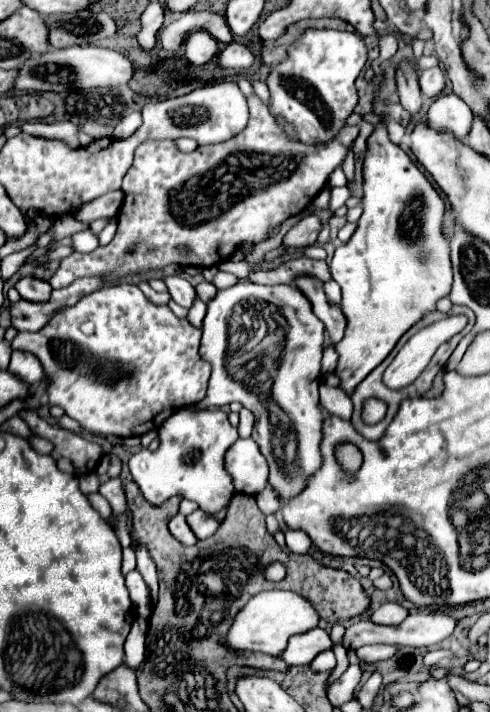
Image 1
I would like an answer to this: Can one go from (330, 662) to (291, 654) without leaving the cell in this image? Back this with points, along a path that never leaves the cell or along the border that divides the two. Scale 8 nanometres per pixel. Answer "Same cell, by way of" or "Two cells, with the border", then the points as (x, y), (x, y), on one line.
Two cells, with the border (310, 665), (312, 663), (312, 660), (314, 660), (314, 658), (316, 658), (316, 656), (318, 656), (320, 652), (325, 652), (326, 650), (332, 651)

